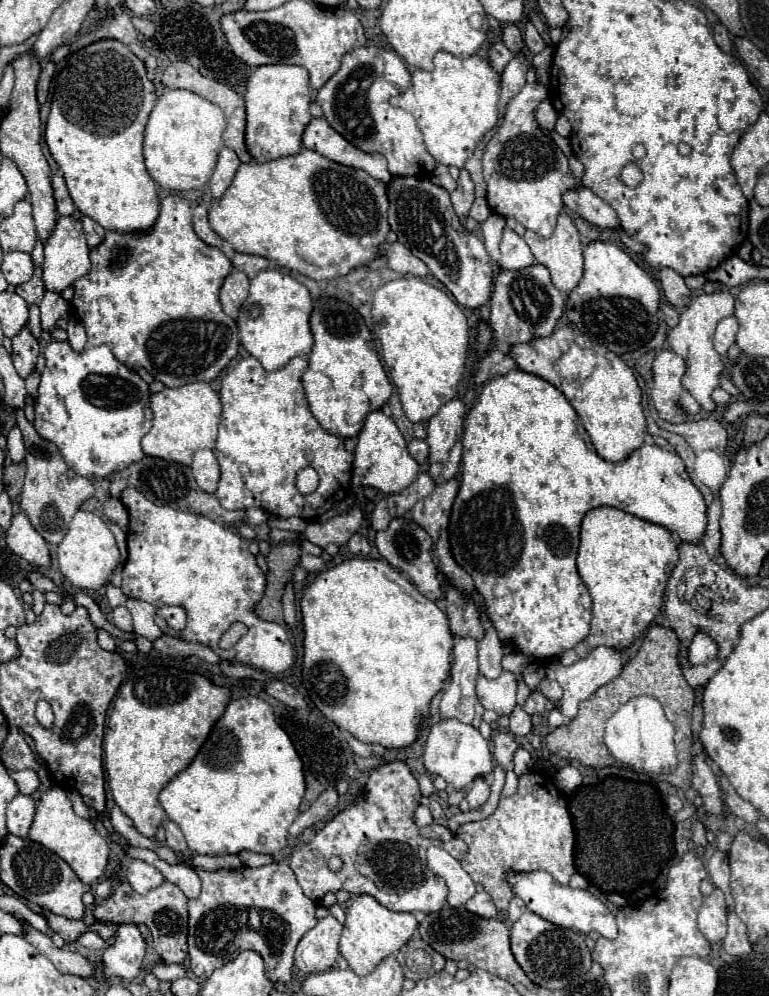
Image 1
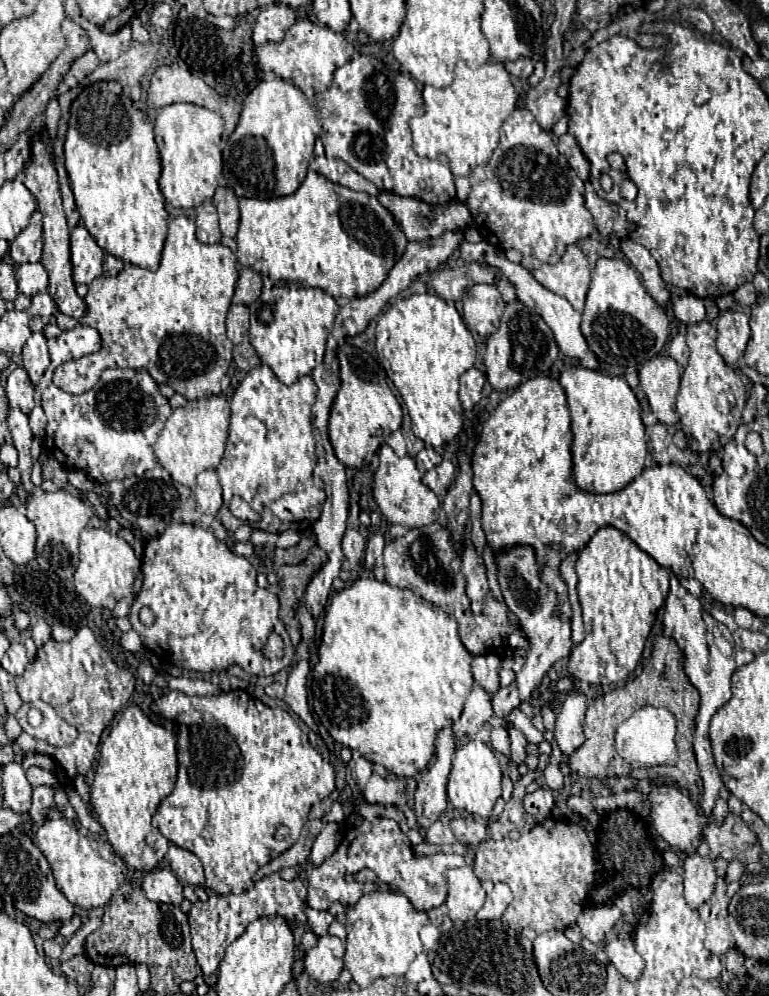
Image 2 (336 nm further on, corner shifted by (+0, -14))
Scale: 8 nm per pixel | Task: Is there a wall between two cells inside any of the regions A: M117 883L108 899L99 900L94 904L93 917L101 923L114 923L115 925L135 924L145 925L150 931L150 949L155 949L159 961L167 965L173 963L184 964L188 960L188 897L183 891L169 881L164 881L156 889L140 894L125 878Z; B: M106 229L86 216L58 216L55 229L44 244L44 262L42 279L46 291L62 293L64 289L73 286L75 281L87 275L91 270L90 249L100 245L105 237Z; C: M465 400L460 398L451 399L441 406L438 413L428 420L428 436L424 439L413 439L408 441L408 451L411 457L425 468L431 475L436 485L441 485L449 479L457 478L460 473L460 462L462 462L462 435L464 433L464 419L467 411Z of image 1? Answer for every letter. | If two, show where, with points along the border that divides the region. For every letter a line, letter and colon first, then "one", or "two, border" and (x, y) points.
A: one
B: two, border (81, 216), (80, 223), (83, 235), (90, 248)
C: two, border (426, 440), (428, 447), (426, 467)

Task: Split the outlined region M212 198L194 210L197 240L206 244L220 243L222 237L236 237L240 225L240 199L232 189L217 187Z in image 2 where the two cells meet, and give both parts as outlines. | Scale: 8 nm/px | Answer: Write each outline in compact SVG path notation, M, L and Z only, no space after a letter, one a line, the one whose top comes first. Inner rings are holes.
M217 187L212 202L218 211L222 237L236 237L240 225L239 201L232 189Z
M206 200L201 206L194 210L196 222L196 237L201 243L213 244L220 243L222 234L218 211L212 200Z

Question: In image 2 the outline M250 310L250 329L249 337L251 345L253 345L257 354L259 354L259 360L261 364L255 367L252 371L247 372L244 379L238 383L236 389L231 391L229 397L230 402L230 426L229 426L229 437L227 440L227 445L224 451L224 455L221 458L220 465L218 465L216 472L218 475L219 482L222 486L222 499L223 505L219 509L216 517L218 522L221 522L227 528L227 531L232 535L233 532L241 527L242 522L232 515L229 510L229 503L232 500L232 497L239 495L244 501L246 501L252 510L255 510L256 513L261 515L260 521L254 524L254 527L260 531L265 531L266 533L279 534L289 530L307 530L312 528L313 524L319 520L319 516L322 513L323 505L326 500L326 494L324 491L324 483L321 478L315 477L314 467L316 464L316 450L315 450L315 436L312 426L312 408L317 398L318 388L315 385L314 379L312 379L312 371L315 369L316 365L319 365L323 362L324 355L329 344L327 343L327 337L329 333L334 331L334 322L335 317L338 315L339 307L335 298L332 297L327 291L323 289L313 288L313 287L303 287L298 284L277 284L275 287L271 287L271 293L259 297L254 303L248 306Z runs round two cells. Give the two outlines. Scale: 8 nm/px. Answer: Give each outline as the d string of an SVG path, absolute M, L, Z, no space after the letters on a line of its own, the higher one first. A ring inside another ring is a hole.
M277 284L271 287L271 293L259 297L254 303L248 306L250 310L249 337L261 364L268 365L277 376L277 379L284 385L291 385L301 377L312 374L316 365L323 362L324 355L329 344L327 337L334 331L335 317L338 315L339 307L335 298L327 291L313 287L303 287L298 284Z
M260 364L257 367L255 367L255 369L253 369L252 371L247 372L244 379L238 383L236 389L231 391L230 394L233 395L233 399L230 395L229 402L231 416L229 426L229 437L227 440L224 455L220 461L220 465L218 465L216 469L219 482L222 486L223 499L223 505L219 509L219 512L217 513L216 517L218 518L218 522L221 522L221 524L227 528L227 531L231 535L237 528L241 527L242 525L242 522L236 519L229 510L229 503L231 502L232 497L234 497L235 495L239 495L239 497L242 497L244 501L246 501L250 505L252 510L255 510L256 513L259 513L259 515L261 515L260 521L255 523L254 527L256 527L256 529L260 531L265 531L266 533L279 534L289 530L307 530L312 528L313 524L315 524L315 522L319 520L319 516L322 513L323 505L326 500L326 494L324 491L323 480L321 478L315 477L314 474L314 467L316 464L316 450L315 436L311 421L312 408L317 398L317 392L318 388L317 385L315 385L314 379L312 379L312 374L307 374L301 377L299 380L297 380L297 382L291 385L284 385L283 383L281 383L281 381L279 381L279 379L277 379L277 376L272 371L272 369L265 364Z

